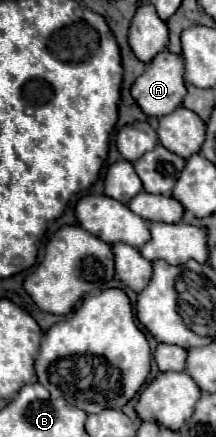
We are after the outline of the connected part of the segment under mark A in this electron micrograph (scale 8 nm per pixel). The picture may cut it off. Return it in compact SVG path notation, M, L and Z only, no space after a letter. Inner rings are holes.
M162 50L146 64L146 72L140 74L132 86L132 96L138 106L154 118L170 114L182 104L186 96L184 62L180 54Z

